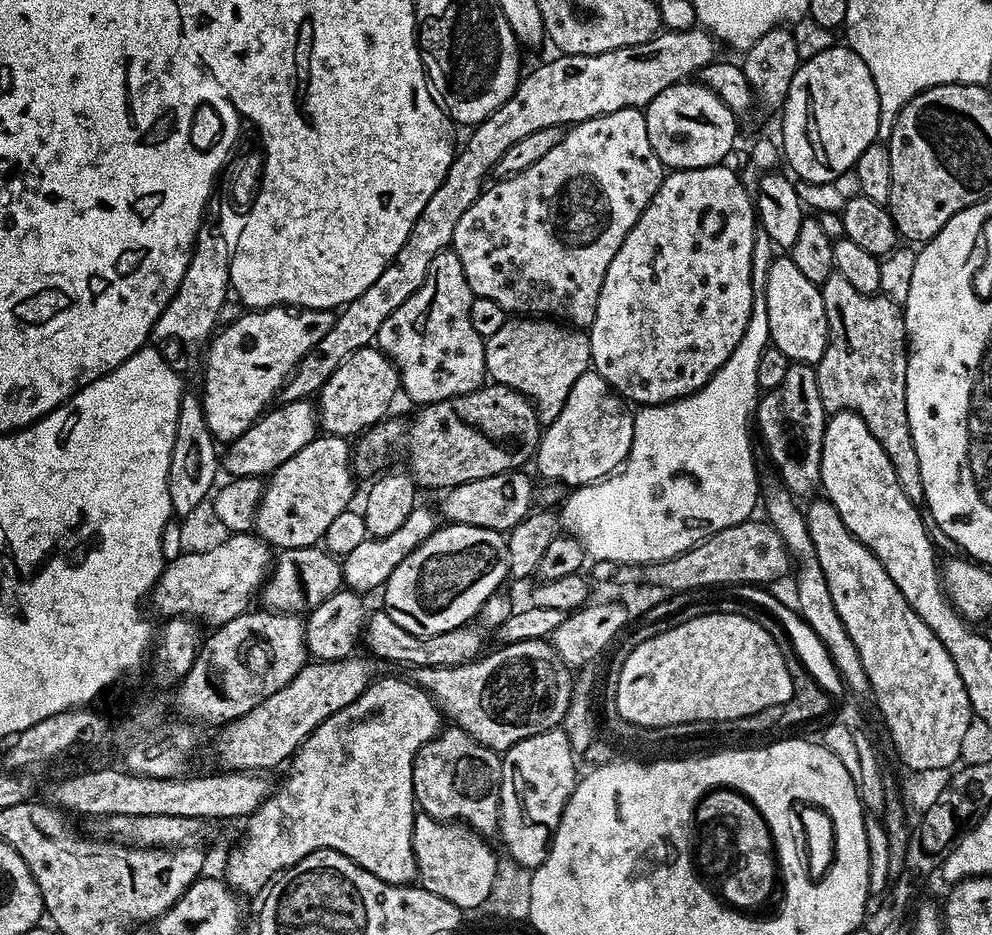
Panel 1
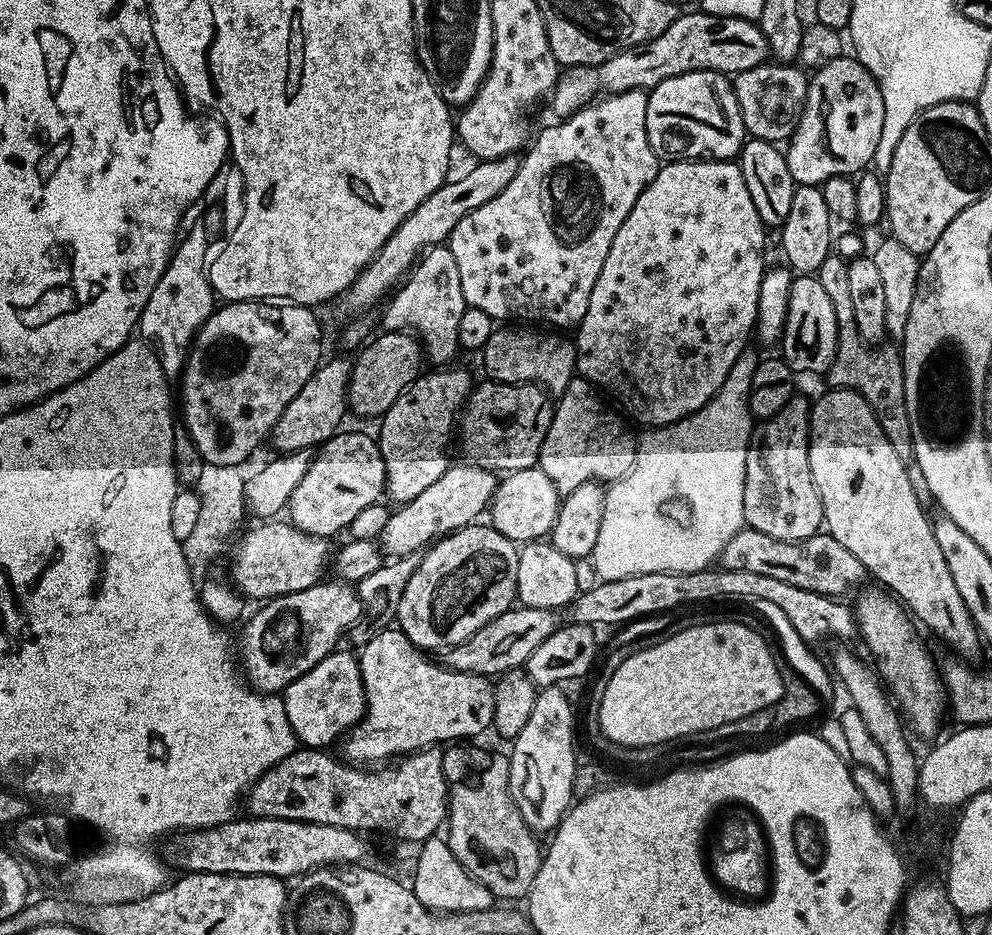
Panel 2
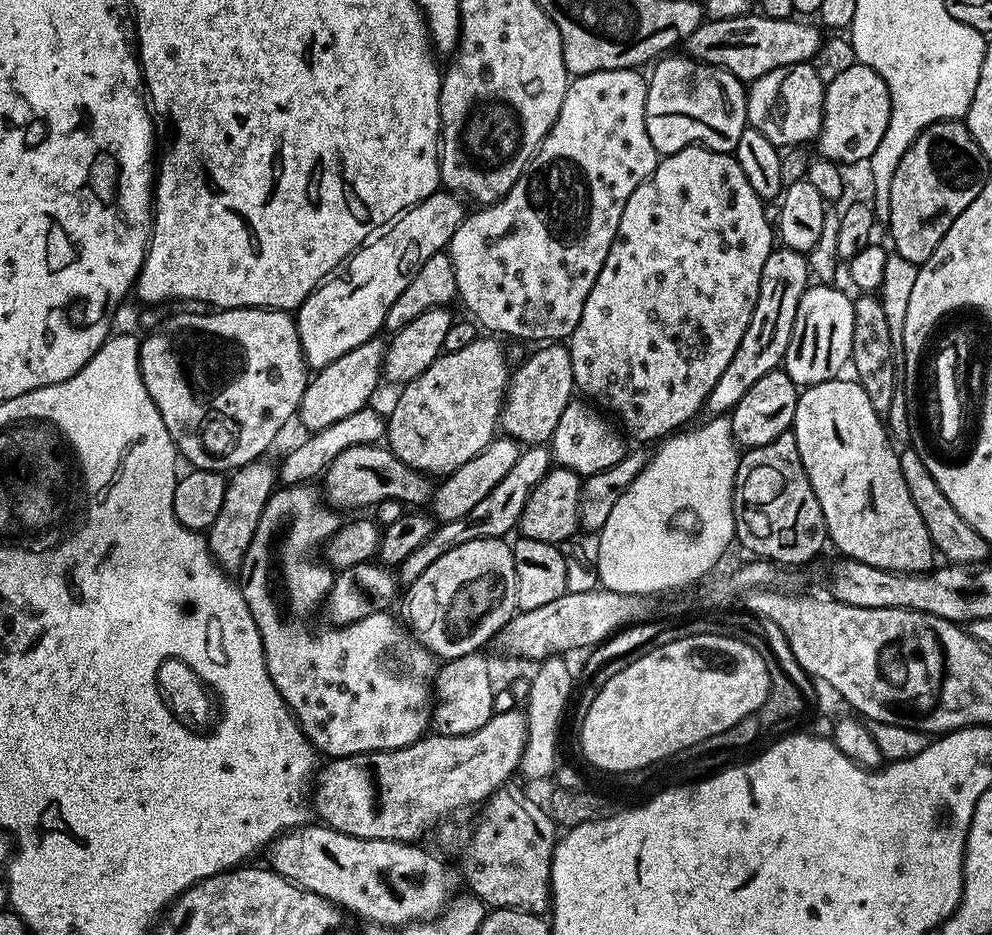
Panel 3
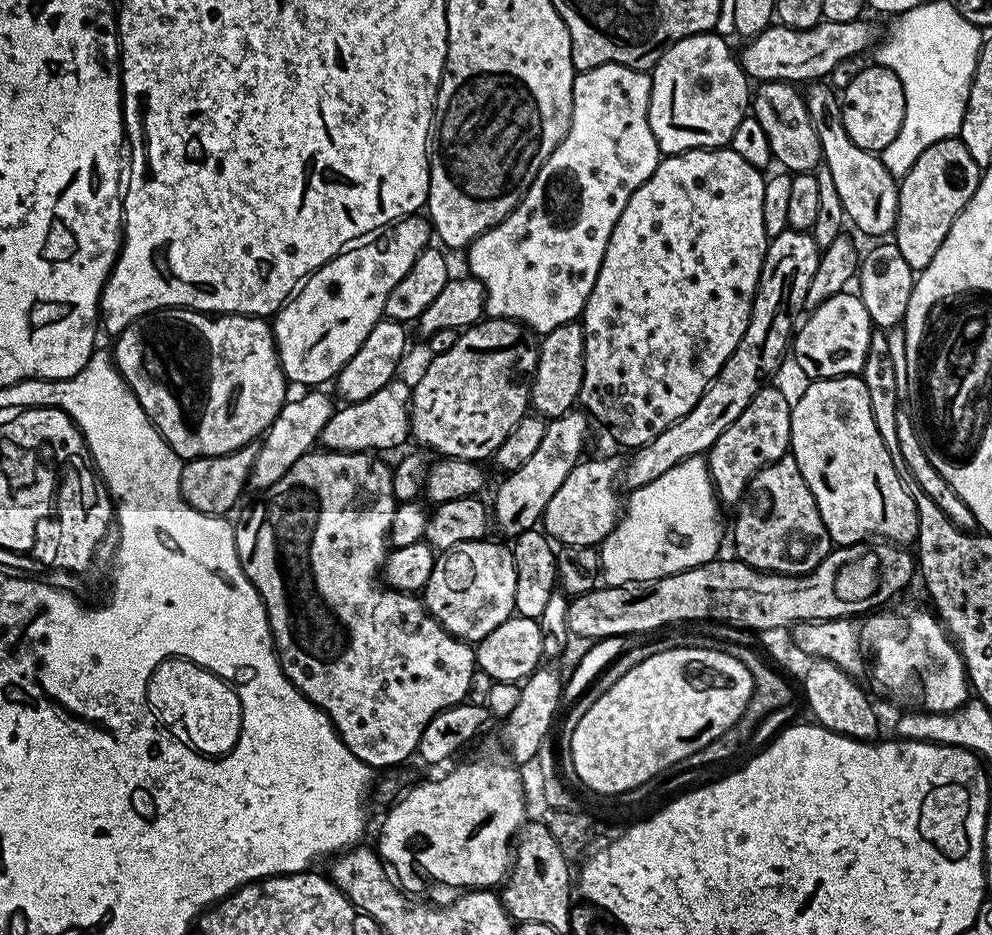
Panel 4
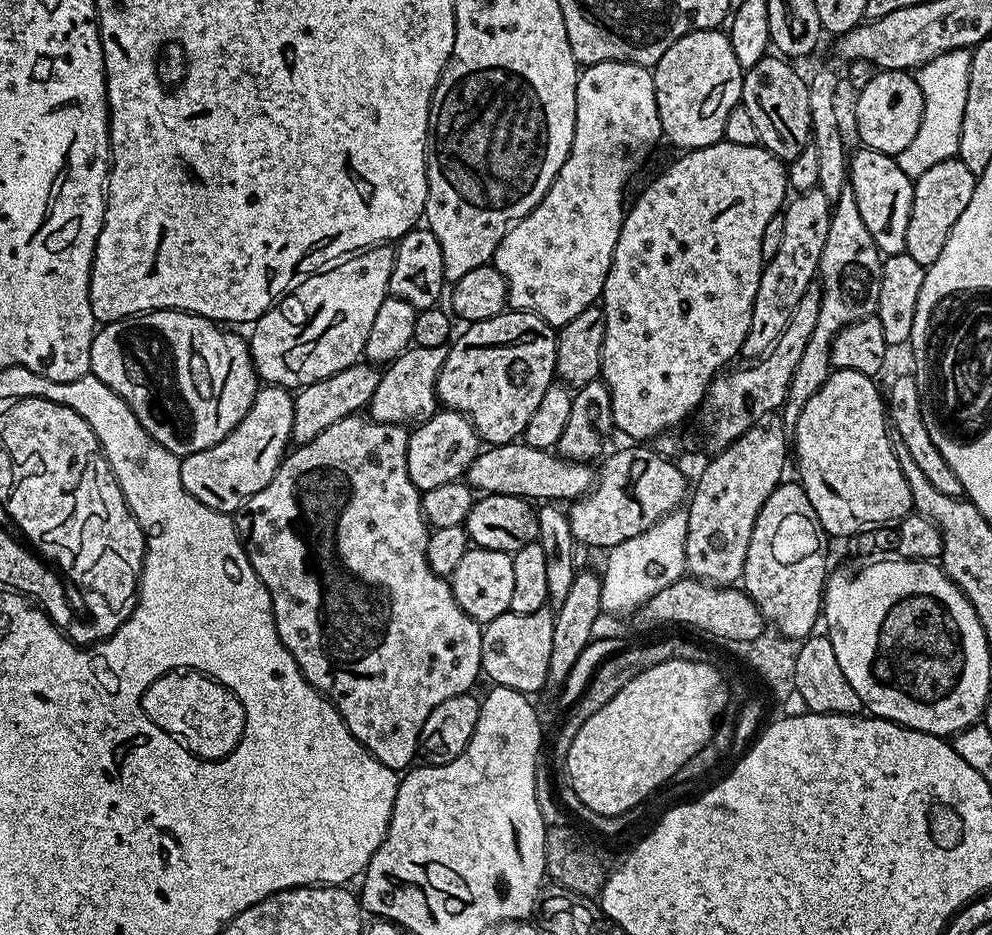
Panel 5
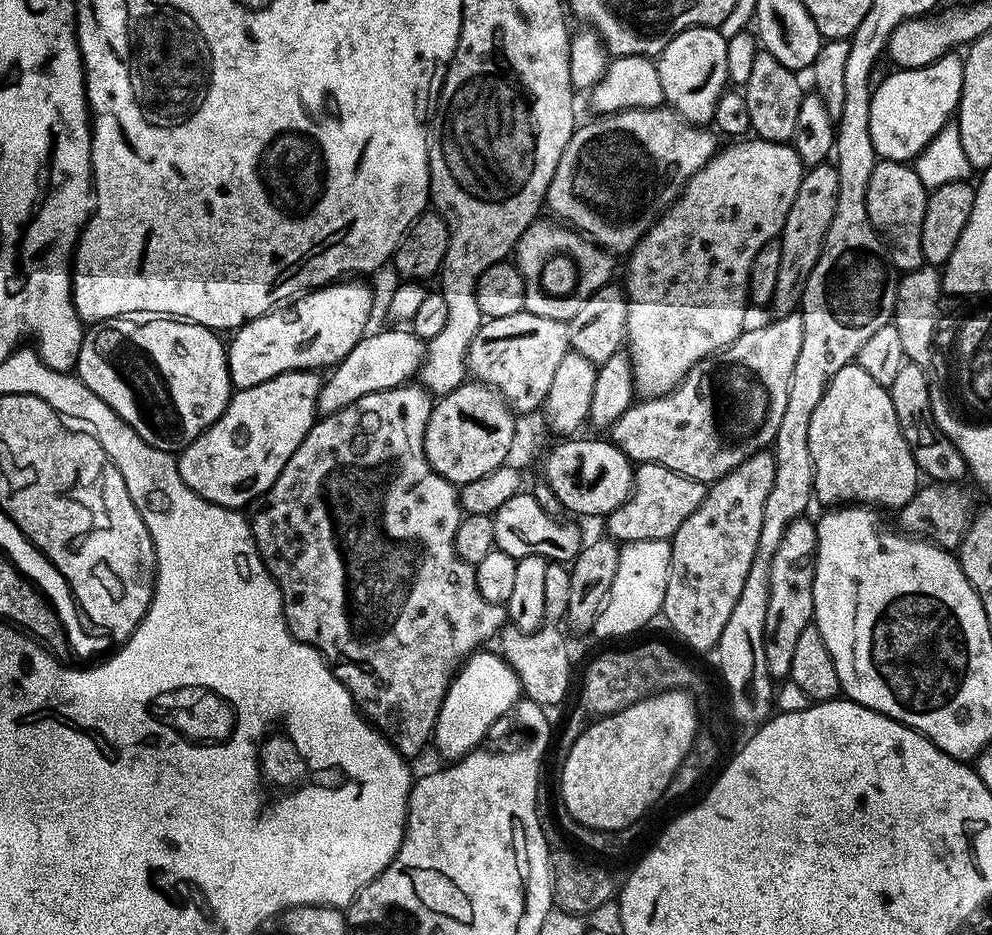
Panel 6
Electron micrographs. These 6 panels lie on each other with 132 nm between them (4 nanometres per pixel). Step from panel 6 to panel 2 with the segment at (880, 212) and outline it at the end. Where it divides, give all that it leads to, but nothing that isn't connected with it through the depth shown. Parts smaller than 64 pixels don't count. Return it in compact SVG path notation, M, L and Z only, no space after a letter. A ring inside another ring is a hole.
M765 62L735 73L732 89L742 110L745 133L757 140L787 141L804 113L809 79L809 73L792 62Z

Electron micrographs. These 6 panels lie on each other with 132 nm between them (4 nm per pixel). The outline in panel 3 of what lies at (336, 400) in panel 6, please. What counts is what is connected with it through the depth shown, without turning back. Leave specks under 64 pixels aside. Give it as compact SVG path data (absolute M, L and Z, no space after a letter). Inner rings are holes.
M267 459L252 461L244 468L235 469L227 477L226 498L222 498L222 510L218 518L206 530L208 548L216 563L229 574L236 574L244 567L244 559L250 550L254 530L258 530L258 518L266 510L266 502L278 487L278 468L275 463L267 464Z

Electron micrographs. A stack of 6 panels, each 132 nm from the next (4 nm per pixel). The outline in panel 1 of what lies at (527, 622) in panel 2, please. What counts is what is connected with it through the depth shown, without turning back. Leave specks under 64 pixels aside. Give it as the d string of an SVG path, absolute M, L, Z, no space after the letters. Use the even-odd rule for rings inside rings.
M386 610L379 611L373 611L369 615L364 626L362 644L363 647L369 648L367 651L375 659L381 662L393 660L396 664L408 664L409 669L457 668L480 659L485 651L483 636L485 633L471 623L463 624L460 628L442 634L419 636L418 634L410 634L410 630L402 630L402 626L398 626L398 622L394 622L394 618L390 618L390 614Z

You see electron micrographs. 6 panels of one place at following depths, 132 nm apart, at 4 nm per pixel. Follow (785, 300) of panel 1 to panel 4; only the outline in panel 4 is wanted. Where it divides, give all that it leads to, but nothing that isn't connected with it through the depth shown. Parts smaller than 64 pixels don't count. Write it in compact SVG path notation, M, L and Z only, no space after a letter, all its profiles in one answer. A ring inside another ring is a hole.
M845 290L834 294L834 298L828 298L817 308L807 313L806 319L799 325L794 339L790 345L791 355L796 355L796 364L808 375L809 381L829 380L835 376L859 376L862 366L866 362L866 354L870 350L870 338L874 331L874 325L870 314L866 314L866 306L862 306L859 295Z

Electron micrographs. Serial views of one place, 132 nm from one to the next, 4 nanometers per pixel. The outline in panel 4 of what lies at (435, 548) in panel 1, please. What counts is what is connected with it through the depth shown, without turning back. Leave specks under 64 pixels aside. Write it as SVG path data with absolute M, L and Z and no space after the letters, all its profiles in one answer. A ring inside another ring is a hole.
M492 538L458 542L458 546L450 546L450 550L439 553L434 562L434 570L430 570L430 582L426 582L422 593L424 608L444 629L459 640L479 642L490 634L490 630L498 630L502 622L506 622L516 611L514 606L514 586L516 571L511 547L495 544Z

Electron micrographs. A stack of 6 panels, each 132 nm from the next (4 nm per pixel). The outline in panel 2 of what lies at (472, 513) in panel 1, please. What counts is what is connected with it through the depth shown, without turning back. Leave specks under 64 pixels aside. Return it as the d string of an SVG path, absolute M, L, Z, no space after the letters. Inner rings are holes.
M538 466L509 472L497 483L491 503L486 509L487 519L498 534L513 542L544 540L558 518L562 497L555 490L554 482Z

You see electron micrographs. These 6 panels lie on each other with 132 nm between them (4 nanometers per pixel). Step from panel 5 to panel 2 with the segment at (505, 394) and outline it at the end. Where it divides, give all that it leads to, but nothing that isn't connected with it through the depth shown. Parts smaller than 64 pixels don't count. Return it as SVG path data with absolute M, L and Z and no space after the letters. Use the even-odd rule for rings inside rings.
M440 366L432 370L436 372L425 371L417 376L405 392L398 394L398 398L394 398L394 406L390 406L390 410L386 410L384 415L379 417L378 443L384 463L384 491L393 505L399 506L418 498L418 494L422 494L426 486L433 484L437 478L442 478L442 474L450 467L450 460L447 460L448 443L451 440L453 443L458 417L463 409L464 401L467 400L474 387L471 374L464 368L456 367Z

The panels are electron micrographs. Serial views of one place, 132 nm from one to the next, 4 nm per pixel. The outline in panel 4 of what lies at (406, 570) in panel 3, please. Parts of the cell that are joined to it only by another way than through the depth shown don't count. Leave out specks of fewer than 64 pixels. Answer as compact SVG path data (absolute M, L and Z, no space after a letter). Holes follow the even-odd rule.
M573 410L553 416L546 423L546 434L542 438L538 451L518 470L507 473L503 477L500 489L496 492L496 501L491 501L490 516L494 528L507 538L521 536L523 532L531 532L541 523L546 502L554 498L558 486L574 466L580 463L585 455L584 447L588 444L588 424L590 417L583 410Z

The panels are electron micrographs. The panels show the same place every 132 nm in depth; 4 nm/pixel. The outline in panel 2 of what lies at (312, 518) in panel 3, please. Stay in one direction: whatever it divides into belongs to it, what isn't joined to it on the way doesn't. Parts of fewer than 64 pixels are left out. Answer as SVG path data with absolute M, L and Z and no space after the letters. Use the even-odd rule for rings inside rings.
M343 650L331 652L318 666L290 682L283 690L282 699L297 741L306 748L327 749L327 744L336 739L337 743L364 717L364 680L360 676L359 659Z

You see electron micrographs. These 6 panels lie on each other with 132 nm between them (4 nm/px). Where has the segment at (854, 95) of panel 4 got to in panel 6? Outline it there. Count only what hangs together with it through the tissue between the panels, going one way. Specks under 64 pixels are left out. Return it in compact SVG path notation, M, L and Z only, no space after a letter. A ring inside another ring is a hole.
M949 54L938 58L932 64L921 68L901 68L891 72L886 82L878 89L872 90L872 101L870 102L870 138L874 138L874 150L880 160L899 160L901 162L915 161L916 155L932 141L938 132L945 128L955 117L956 109L960 107L960 95L962 94L962 78L964 77L964 62L959 55Z

